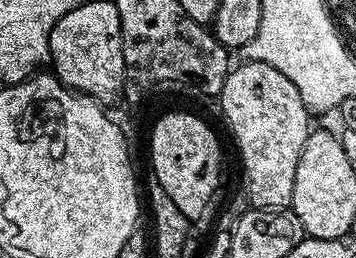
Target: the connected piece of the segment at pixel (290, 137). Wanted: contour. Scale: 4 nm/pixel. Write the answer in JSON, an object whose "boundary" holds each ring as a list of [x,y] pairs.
{"boundary":[[[244,61],[241,64],[229,70],[218,103],[240,150],[240,163],[244,166],[243,194],[253,208],[261,211],[291,208],[294,173],[298,173],[298,157],[310,130],[310,112],[286,73],[278,73],[274,65],[265,63]]]}

